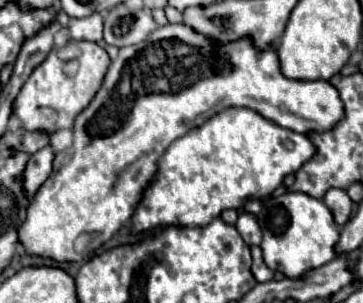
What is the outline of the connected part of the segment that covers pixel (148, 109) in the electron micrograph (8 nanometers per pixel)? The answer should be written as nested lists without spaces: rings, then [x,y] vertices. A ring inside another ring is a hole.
[[[169,24],[165,28],[157,28],[141,44],[121,48],[117,60],[113,60],[109,72],[105,74],[105,84],[97,94],[117,94],[119,100],[93,98],[93,102],[77,116],[73,128],[73,144],[67,150],[57,152],[53,162],[53,174],[33,196],[33,204],[27,210],[27,218],[19,228],[19,240],[29,254],[49,256],[61,262],[79,262],[89,252],[97,250],[133,218],[137,204],[141,204],[145,184],[149,184],[149,180],[153,180],[153,172],[157,172],[157,160],[161,158],[161,152],[165,152],[165,148],[169,148],[173,140],[205,124],[205,120],[213,118],[217,112],[225,108],[251,108],[259,112],[263,118],[305,136],[313,132],[327,132],[345,116],[339,92],[331,82],[291,80],[283,76],[275,44],[257,48],[253,40],[249,40],[247,36],[229,44],[217,44],[201,32],[193,32],[193,28],[189,28],[187,24]],[[81,234],[93,234],[95,238],[89,238],[83,244]]]

